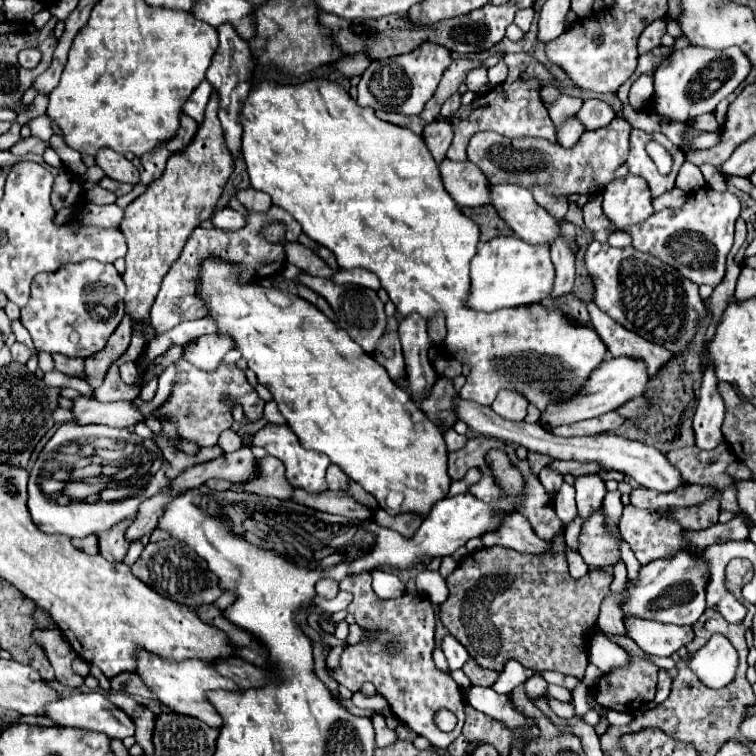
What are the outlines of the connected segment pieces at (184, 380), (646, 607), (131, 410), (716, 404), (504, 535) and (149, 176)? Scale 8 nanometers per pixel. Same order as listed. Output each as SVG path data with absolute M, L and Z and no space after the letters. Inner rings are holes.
M178 360L180 372L176 376L174 388L166 404L156 412L156 416L162 420L172 418L178 424L178 432L182 438L196 442L198 446L214 446L218 442L218 436L222 430L230 428L232 414L230 406L232 402L240 402L244 406L244 414L254 422L262 418L264 400L256 394L256 390L248 384L246 374L236 368L236 364L220 364L216 372L206 374L202 370L196 370L186 360ZM226 398L226 402L224 402Z
M680 550L672 558L662 558L640 566L638 580L626 580L622 612L624 618L648 618L664 624L694 624L706 610L706 586L710 566L702 550Z
M78 396L72 400L72 414L76 424L108 424L118 428L134 426L144 416L130 402L102 404L90 396Z
M704 370L702 378L702 390L700 390L700 400L698 408L694 414L694 436L696 436L696 446L700 450L714 450L722 440L722 420L724 420L724 402L720 400L716 392L718 378L714 376L714 370Z
M504 514L502 522L496 530L480 536L484 546L506 546L514 548L518 552L528 552L528 554L542 554L550 548L550 542L540 540L534 530L530 528L528 520L522 514Z
M158 146L158 150L152 150L148 154L142 156L142 166L140 166L140 186L146 186L148 182L152 182L154 178L158 178L164 172L166 160L168 160L170 152L166 146Z

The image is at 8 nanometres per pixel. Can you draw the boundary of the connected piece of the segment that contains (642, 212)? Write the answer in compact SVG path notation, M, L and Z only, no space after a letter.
M624 176L604 188L604 214L618 228L644 222L652 212L652 196L648 182L640 176Z

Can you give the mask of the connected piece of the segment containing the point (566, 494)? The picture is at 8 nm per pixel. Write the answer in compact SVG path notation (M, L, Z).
M562 484L560 492L554 496L554 508L558 518L564 524L570 524L576 518L576 502L574 502L574 486Z

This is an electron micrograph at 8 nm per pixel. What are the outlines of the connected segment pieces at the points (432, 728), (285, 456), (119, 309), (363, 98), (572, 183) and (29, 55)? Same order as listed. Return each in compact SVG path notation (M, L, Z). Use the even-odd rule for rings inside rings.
M352 574L340 582L340 590L346 590L354 596L348 604L348 612L364 628L382 630L384 634L376 642L362 642L348 646L342 652L342 668L336 670L336 680L348 690L356 692L356 686L372 682L376 690L388 700L392 712L398 720L408 724L416 734L428 738L434 746L446 748L454 738L460 736L464 726L464 692L460 698L460 686L452 680L450 674L442 674L432 662L434 650L434 608L428 598L414 598L404 594L402 598L380 600L372 590L370 574ZM440 708L448 708L456 714L458 724L452 732L442 732L434 724L434 716Z
M266 424L262 430L258 430L254 434L252 444L266 448L266 452L270 456L276 456L276 458L280 458L286 464L286 480L292 486L300 486L300 488L304 488L308 492L322 492L322 490L326 490L324 474L326 474L326 468L330 464L330 458L326 454L312 452L312 450L306 450L304 446L300 446L300 440L296 438L296 434L286 424Z
M96 260L66 264L56 272L42 272L32 280L30 302L22 308L20 320L32 336L38 352L88 358L106 346L108 336L124 316L126 286L114 268Z
M424 42L416 50L400 54L396 58L386 58L382 62L374 60L360 78L358 104L374 110L400 112L406 116L420 114L424 110L424 104L434 96L450 62L452 62L452 52L446 46L436 46L434 42ZM380 76L388 76L388 80Z
M614 118L604 128L584 132L582 140L570 150L550 144L544 138L510 140L496 132L480 132L468 144L468 160L484 172L488 182L514 182L524 188L552 182L552 194L586 194L604 188L614 178L614 170L624 164L630 130L632 126L628 120ZM592 182L596 182L596 186L592 186Z
M22 50L18 58L24 68L34 68L40 62L40 52L38 50Z

